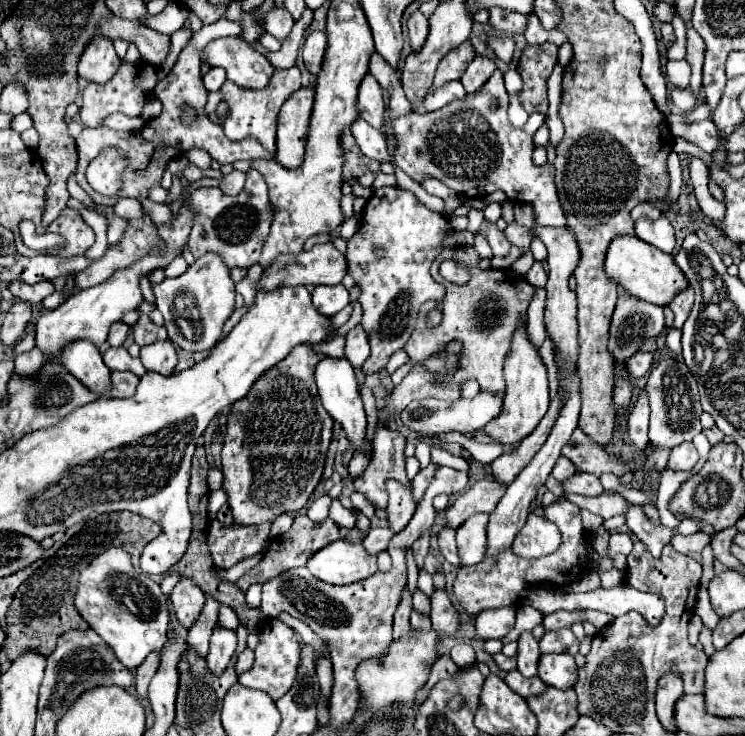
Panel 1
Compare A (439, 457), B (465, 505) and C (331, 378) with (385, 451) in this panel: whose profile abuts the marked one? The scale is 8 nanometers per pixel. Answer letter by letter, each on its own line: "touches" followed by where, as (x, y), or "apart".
A: apart
B: apart
C: touches (373, 448)

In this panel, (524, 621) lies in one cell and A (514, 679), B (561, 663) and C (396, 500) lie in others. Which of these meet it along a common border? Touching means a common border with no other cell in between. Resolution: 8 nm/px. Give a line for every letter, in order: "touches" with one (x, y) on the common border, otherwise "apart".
A: apart
B: apart
C: apart

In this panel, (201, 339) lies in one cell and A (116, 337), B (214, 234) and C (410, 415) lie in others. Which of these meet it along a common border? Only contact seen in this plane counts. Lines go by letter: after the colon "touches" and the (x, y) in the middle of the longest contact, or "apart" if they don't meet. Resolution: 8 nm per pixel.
A: apart
B: touches (219, 256)
C: apart

